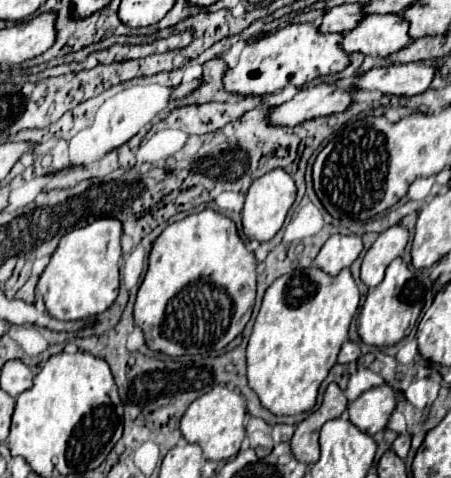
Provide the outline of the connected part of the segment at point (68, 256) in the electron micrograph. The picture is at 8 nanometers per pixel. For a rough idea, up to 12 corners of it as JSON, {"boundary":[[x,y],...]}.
{"boundary":[[122,224],[60,240],[36,286],[52,318],[98,316],[118,296]]}

